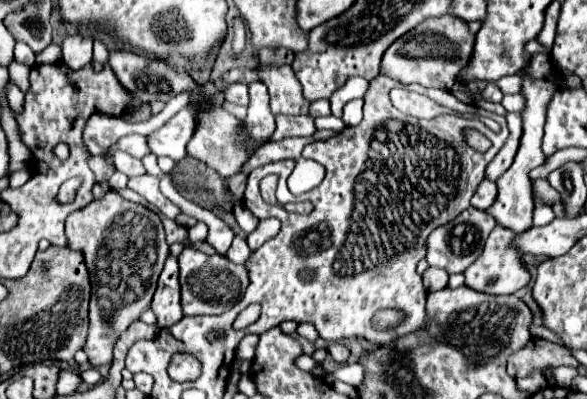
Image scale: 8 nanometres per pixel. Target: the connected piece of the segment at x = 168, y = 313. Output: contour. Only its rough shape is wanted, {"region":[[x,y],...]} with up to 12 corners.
{"region":[[168,255],[150,309],[158,327],[182,317],[178,259]]}

